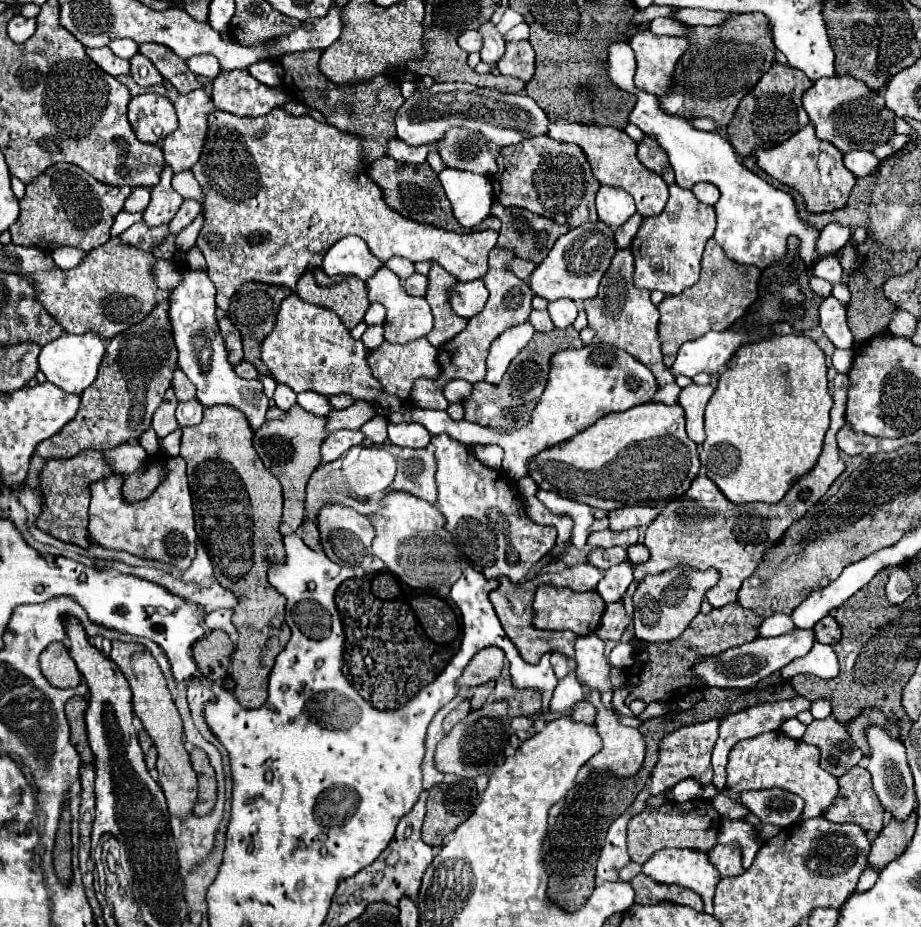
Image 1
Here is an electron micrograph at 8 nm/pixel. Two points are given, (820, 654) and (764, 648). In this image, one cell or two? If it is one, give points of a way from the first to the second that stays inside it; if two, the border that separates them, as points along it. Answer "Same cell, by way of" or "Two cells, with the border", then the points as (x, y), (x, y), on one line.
Two cells, with the border (779, 672), (791, 661), (807, 655), (817, 642)

